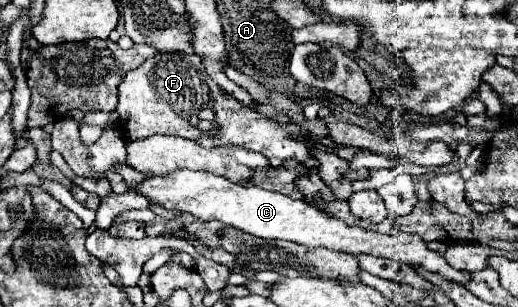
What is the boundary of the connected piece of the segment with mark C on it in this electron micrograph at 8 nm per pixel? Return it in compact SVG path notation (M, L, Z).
M174 172L174 176L146 176L146 180L136 188L140 190L150 202L164 206L166 210L180 210L190 212L192 216L200 220L220 220L224 224L230 224L246 234L258 236L258 238L276 238L276 240L292 240L304 246L312 248L336 248L340 252L356 254L372 254L380 258L390 260L402 260L408 264L420 264L422 268L436 272L448 280L454 282L468 282L470 272L458 272L446 264L440 252L428 250L428 246L422 242L420 236L410 234L378 234L368 232L358 226L346 226L346 222L338 218L330 218L310 206L304 200L294 200L290 196L284 196L280 192L270 192L260 186L242 186L234 184L224 176L218 174L206 174L206 172Z

